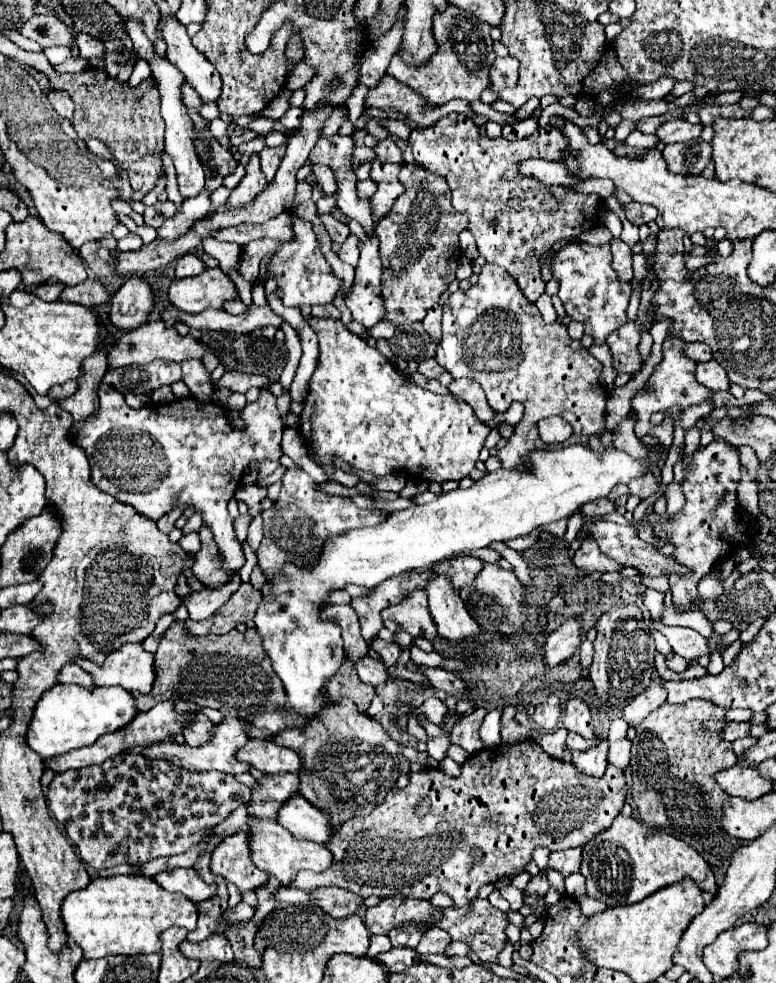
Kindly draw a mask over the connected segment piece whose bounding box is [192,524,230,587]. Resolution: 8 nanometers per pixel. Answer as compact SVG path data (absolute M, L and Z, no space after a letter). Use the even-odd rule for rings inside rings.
M203 524L199 531L202 549L196 553L192 573L204 587L220 587L228 581L228 573L222 573L221 561L218 558L218 548L214 543L210 528Z

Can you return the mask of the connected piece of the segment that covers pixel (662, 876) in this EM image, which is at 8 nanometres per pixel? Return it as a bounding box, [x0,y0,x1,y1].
[582,815,716,907]

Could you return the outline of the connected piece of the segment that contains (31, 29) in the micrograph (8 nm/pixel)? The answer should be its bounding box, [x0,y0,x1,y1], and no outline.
[18,15,74,47]

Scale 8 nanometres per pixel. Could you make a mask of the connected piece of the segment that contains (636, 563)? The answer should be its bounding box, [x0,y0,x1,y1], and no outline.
[584,521,686,577]

